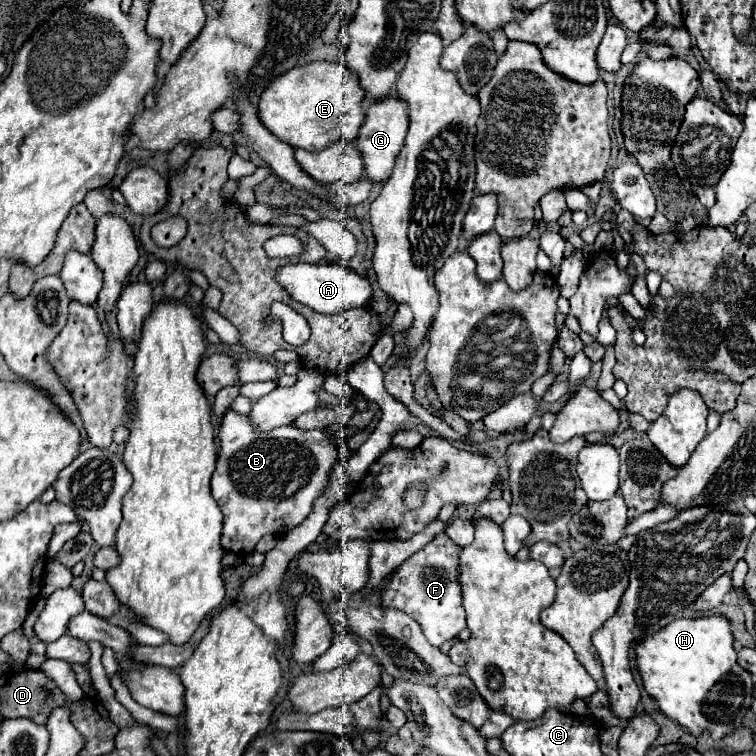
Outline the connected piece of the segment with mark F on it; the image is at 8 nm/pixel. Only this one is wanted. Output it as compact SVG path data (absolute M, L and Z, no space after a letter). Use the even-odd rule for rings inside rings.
M439 532L407 562L403 562L381 590L381 602L397 608L419 622L429 644L441 648L447 640L455 638L465 628L465 610L461 606L461 584L459 584L459 552L457 546L445 532Z

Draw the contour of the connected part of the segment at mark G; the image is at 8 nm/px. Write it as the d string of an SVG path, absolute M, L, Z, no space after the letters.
M391 94L387 100L379 102L379 104L371 104L365 116L365 122L359 130L357 136L357 150L363 156L363 168L365 168L365 180L369 180L371 184L383 184L391 178L393 168L395 168L395 160L403 148L405 142L405 134L409 128L407 122L407 104L401 104L401 100L397 100L395 94Z

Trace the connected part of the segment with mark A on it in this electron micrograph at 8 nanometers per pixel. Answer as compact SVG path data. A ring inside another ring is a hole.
M331 262L331 264L285 264L277 268L275 280L289 292L291 298L295 298L299 304L319 312L319 314L337 314L347 308L359 308L367 306L373 298L371 284L365 280L365 276L345 268L343 264Z

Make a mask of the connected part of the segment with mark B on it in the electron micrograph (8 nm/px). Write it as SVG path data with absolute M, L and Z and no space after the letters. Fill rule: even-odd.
M227 410L219 432L217 464L211 476L211 492L223 512L221 546L225 548L225 552L247 556L255 550L255 544L265 534L285 536L295 526L299 526L311 512L313 502L321 496L323 488L329 484L329 476L337 464L339 464L337 444L323 430L299 432L295 426L279 426L273 428L271 432L257 432L255 428L251 428L247 416L239 416L237 412Z

